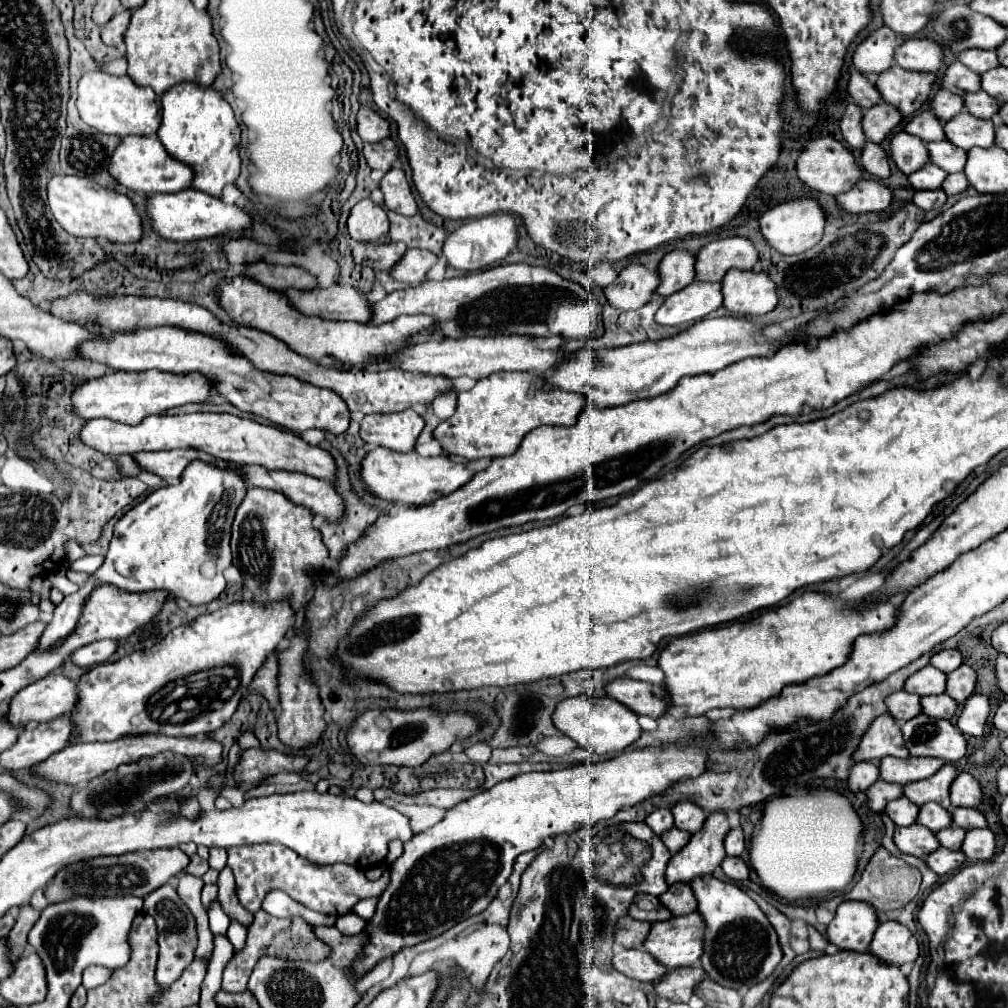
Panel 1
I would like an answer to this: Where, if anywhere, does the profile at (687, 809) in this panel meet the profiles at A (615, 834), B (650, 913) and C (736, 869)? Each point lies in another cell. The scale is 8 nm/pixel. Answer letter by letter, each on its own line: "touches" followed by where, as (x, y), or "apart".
A: apart
B: apart
C: apart

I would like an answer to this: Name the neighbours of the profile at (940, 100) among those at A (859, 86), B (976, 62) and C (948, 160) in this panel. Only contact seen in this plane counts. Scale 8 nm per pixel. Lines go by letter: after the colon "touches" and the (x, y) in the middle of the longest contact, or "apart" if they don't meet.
A: apart
B: apart
C: apart

